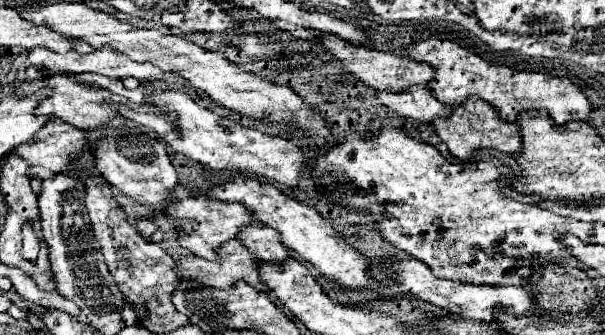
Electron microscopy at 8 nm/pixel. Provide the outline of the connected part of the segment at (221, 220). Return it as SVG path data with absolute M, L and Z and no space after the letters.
M188 197L182 201L172 203L166 213L180 221L180 219L196 219L198 221L198 229L192 235L184 235L184 233L176 233L178 241L182 247L190 249L194 255L208 259L208 261L218 261L218 247L222 243L226 243L228 239L236 239L240 235L240 231L252 223L256 223L254 213L250 213L248 209L244 209L244 205L240 203L228 203L228 201L216 201L216 199L198 199L198 197Z

